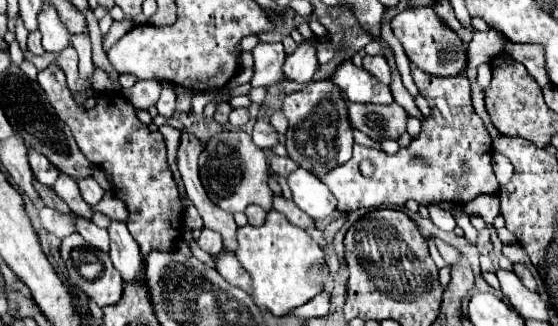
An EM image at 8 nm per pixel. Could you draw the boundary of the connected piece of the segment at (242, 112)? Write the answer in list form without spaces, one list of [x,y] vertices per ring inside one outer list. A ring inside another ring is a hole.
[[[238,107],[238,109],[232,109],[230,117],[228,117],[230,125],[232,127],[244,127],[248,121],[250,121],[250,113],[246,107]]]

